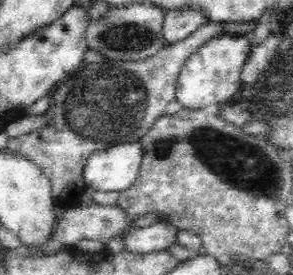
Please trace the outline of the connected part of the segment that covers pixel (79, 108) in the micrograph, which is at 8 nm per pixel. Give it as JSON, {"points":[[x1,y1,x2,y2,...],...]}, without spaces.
{"points":[[221,19,206,21,197,25,197,28,191,34,187,34,185,38,169,44,161,44,161,48,157,52,153,52,143,59,109,60,105,57,99,58,99,62,82,62,82,65,67,74,63,81,55,84,47,94,49,102,53,102,53,100,59,102,59,106,63,108,65,126,79,138,101,142,103,148,107,149,113,149,119,145,135,145,142,140,142,136,151,128,151,125,166,114,167,104,174,100,179,70,187,58,190,58,190,54,197,50,203,42,221,35,227,35,226,21,221,21]]}

